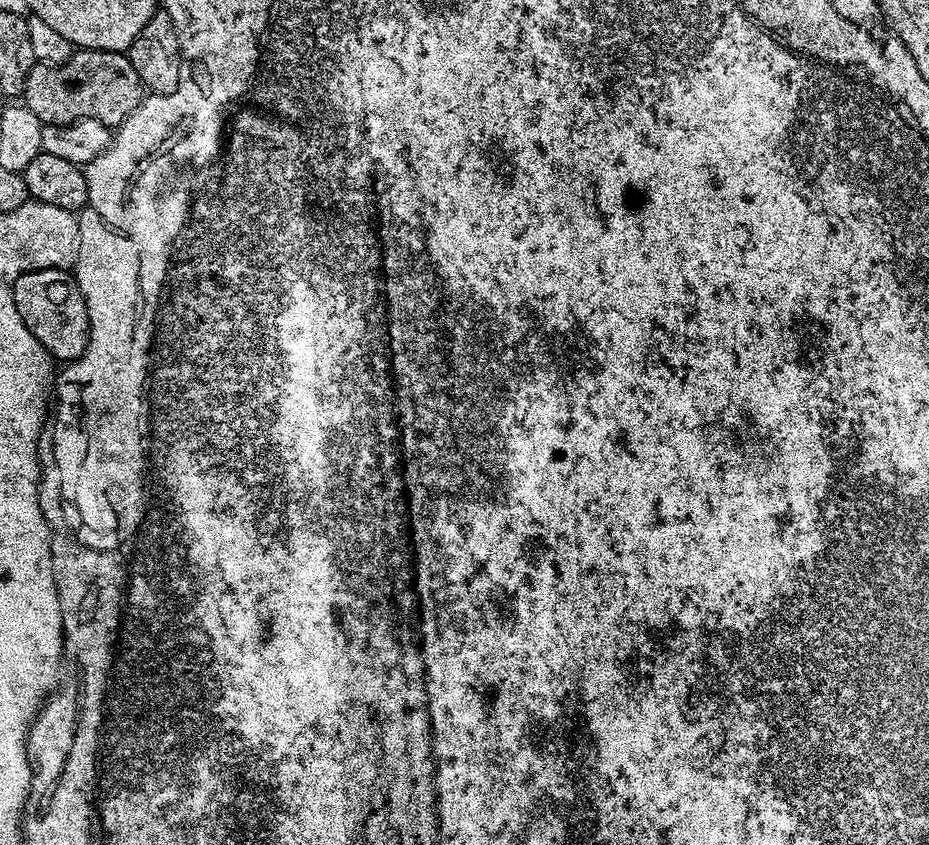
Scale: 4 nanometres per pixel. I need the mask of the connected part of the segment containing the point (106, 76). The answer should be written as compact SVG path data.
M89 48L73 51L70 59L57 68L51 68L45 64L33 64L24 83L22 103L39 118L42 125L69 124L82 118L92 118L109 126L119 126L140 105L145 96L146 89L140 83L134 66L130 66L125 53Z

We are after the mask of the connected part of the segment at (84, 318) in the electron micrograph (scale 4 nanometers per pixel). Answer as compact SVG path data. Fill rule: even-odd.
M35 268L33 272L23 272L11 285L14 306L18 306L18 314L22 314L22 322L26 322L26 330L38 338L38 342L47 350L48 355L56 362L77 360L84 355L84 347L88 345L88 311L76 285L75 275L62 268Z

